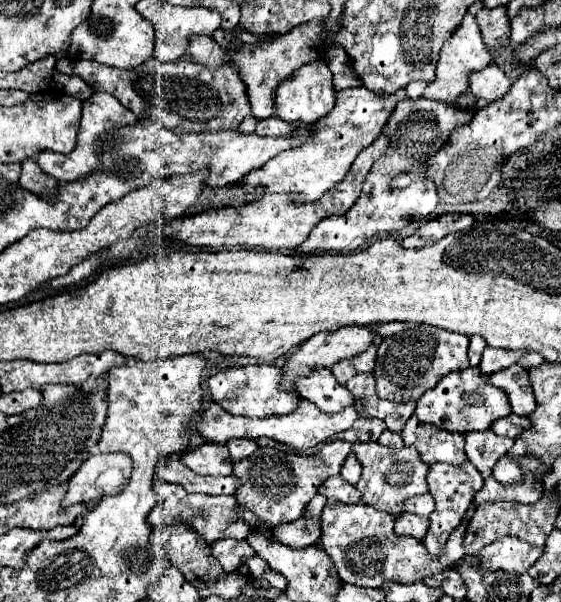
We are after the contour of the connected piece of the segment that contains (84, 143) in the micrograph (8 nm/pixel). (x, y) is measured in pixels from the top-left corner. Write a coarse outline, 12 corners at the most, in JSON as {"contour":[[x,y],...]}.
{"contour":[[109,93],[83,103],[77,147],[33,157],[57,181],[99,167],[103,135],[135,123]]}

